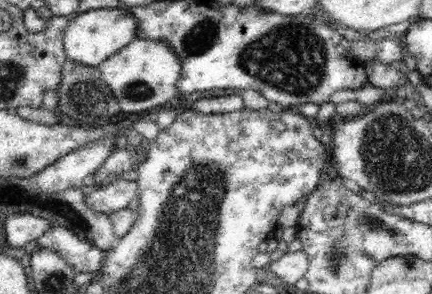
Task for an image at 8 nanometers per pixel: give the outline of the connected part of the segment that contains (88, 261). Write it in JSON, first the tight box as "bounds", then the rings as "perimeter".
{"bounds":[34,223,106,275],"perimeter":[[[58,223],[36,239],[34,245],[36,248],[58,252],[76,274],[88,271],[98,275],[106,256],[91,241],[78,238],[73,231]]]}

